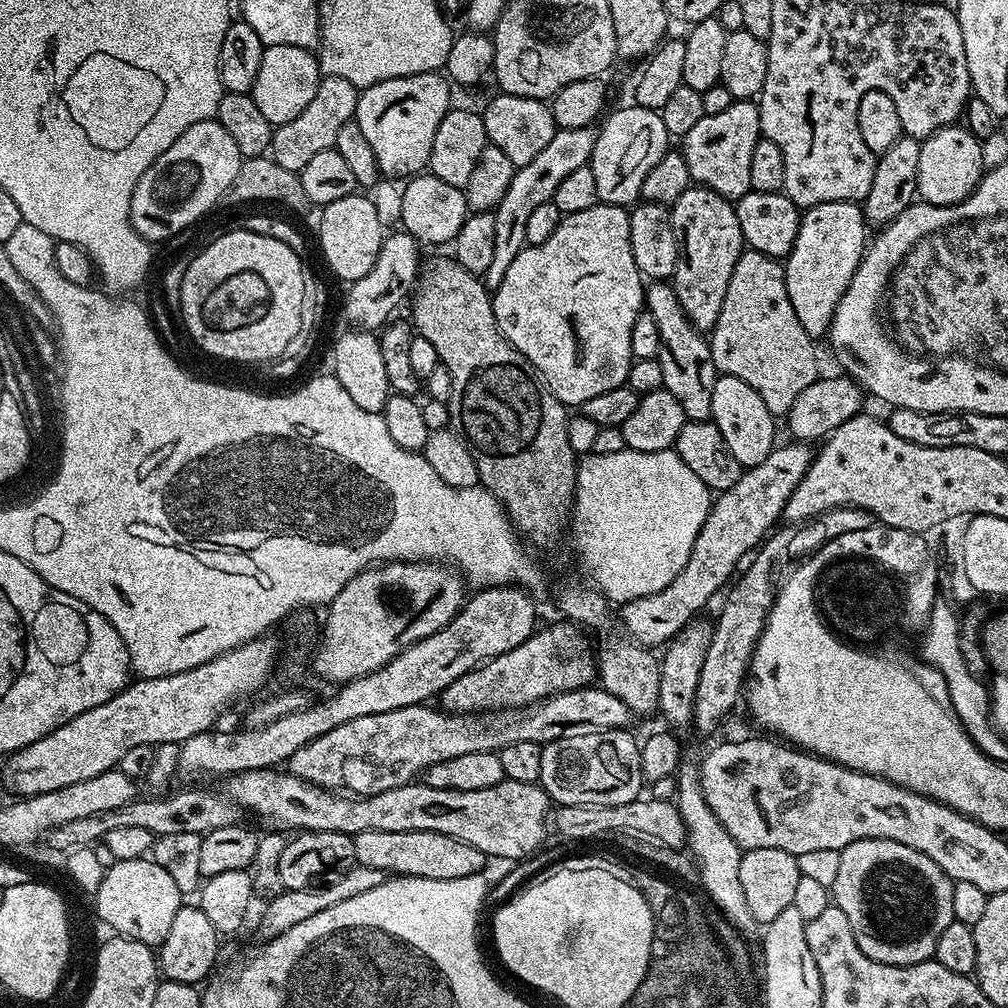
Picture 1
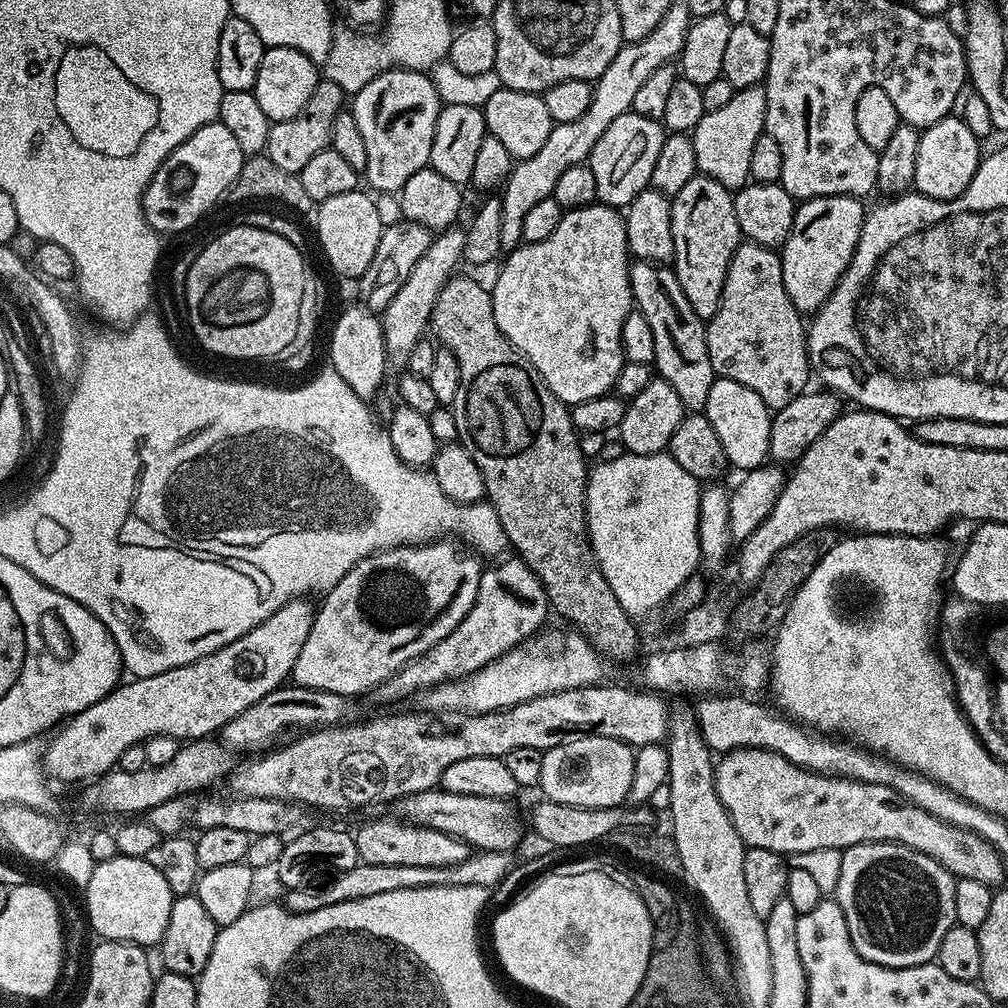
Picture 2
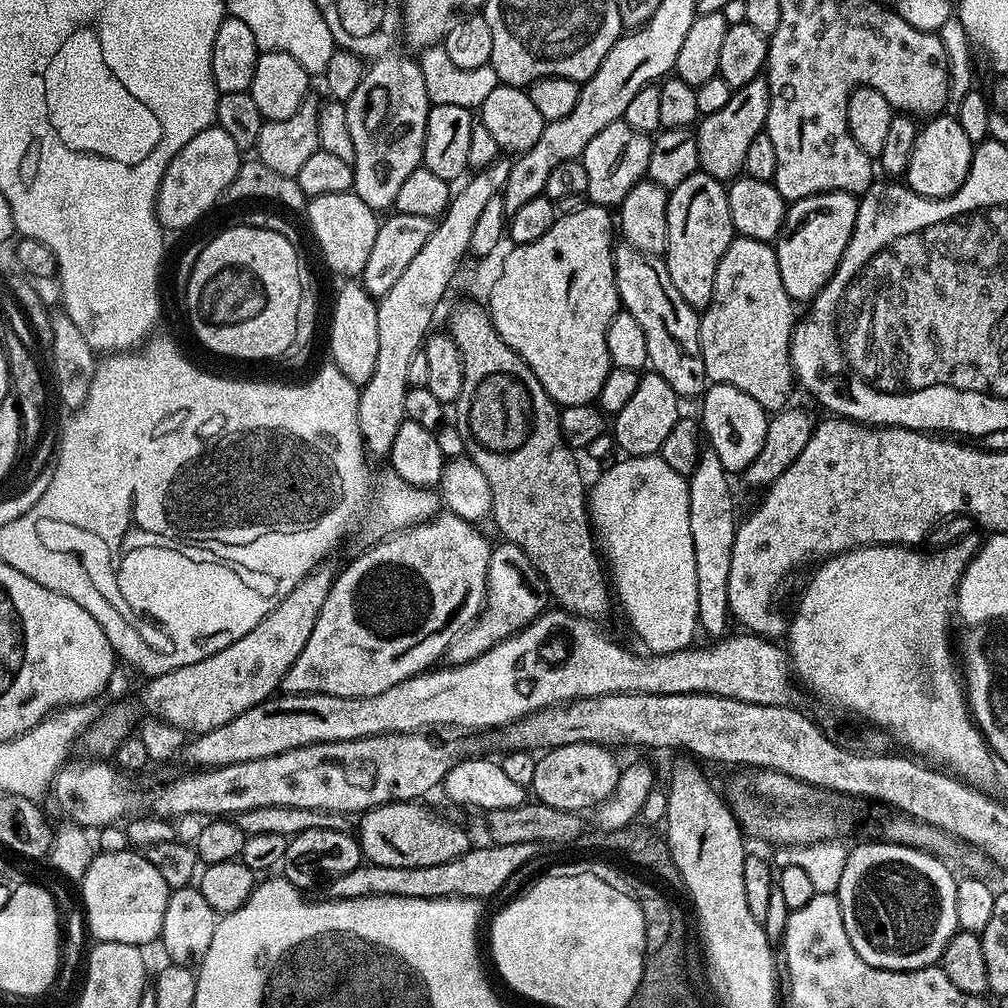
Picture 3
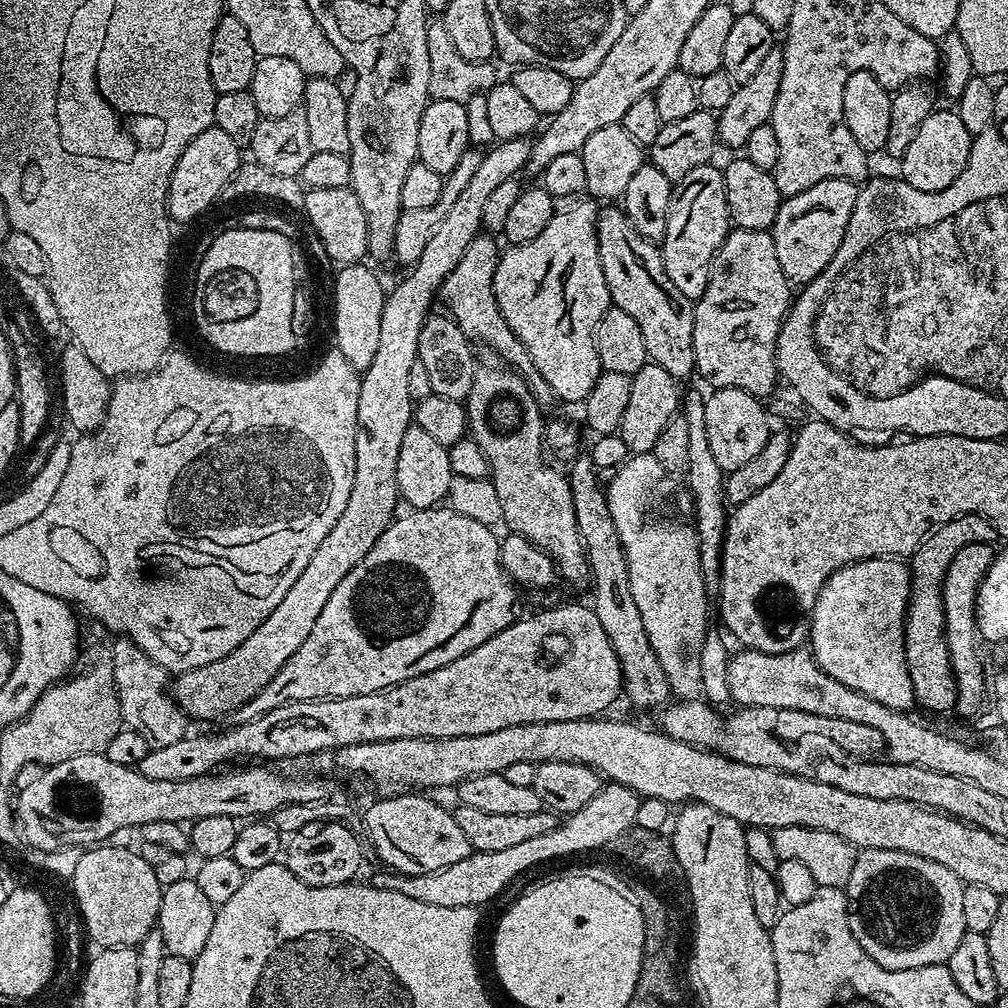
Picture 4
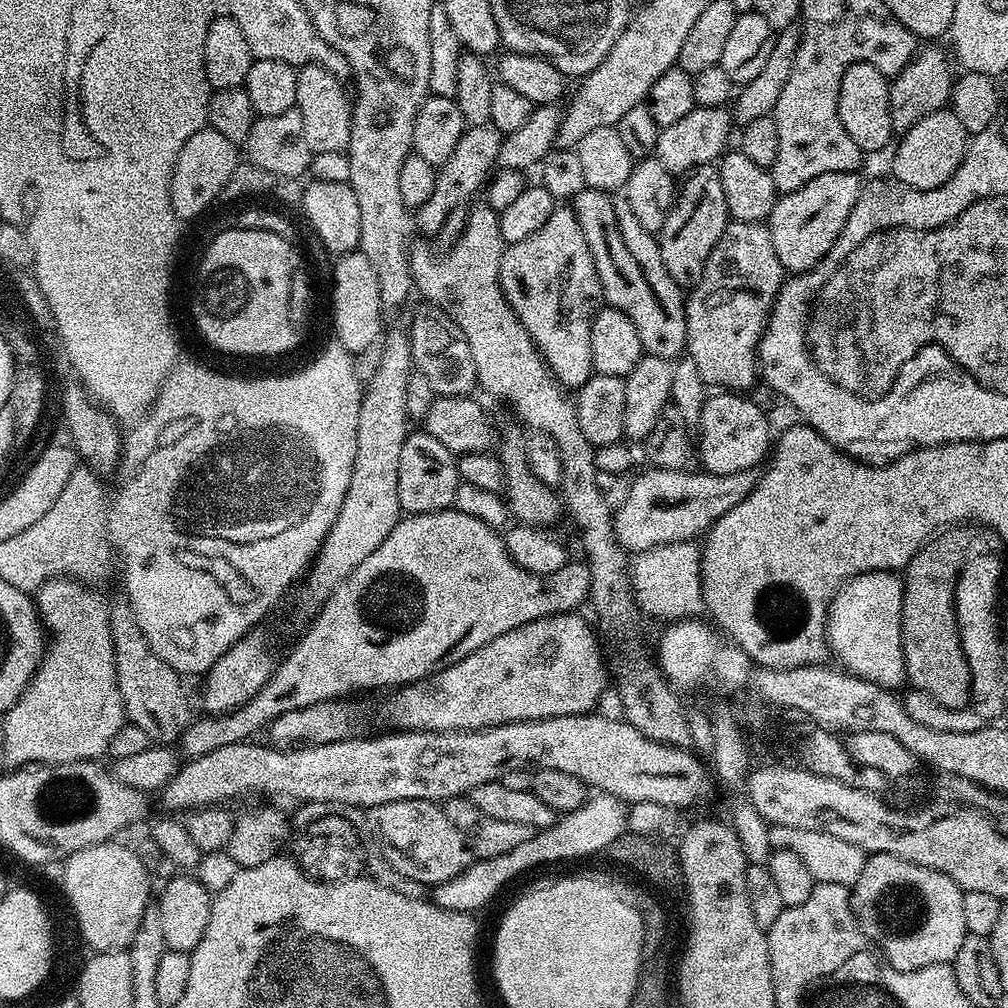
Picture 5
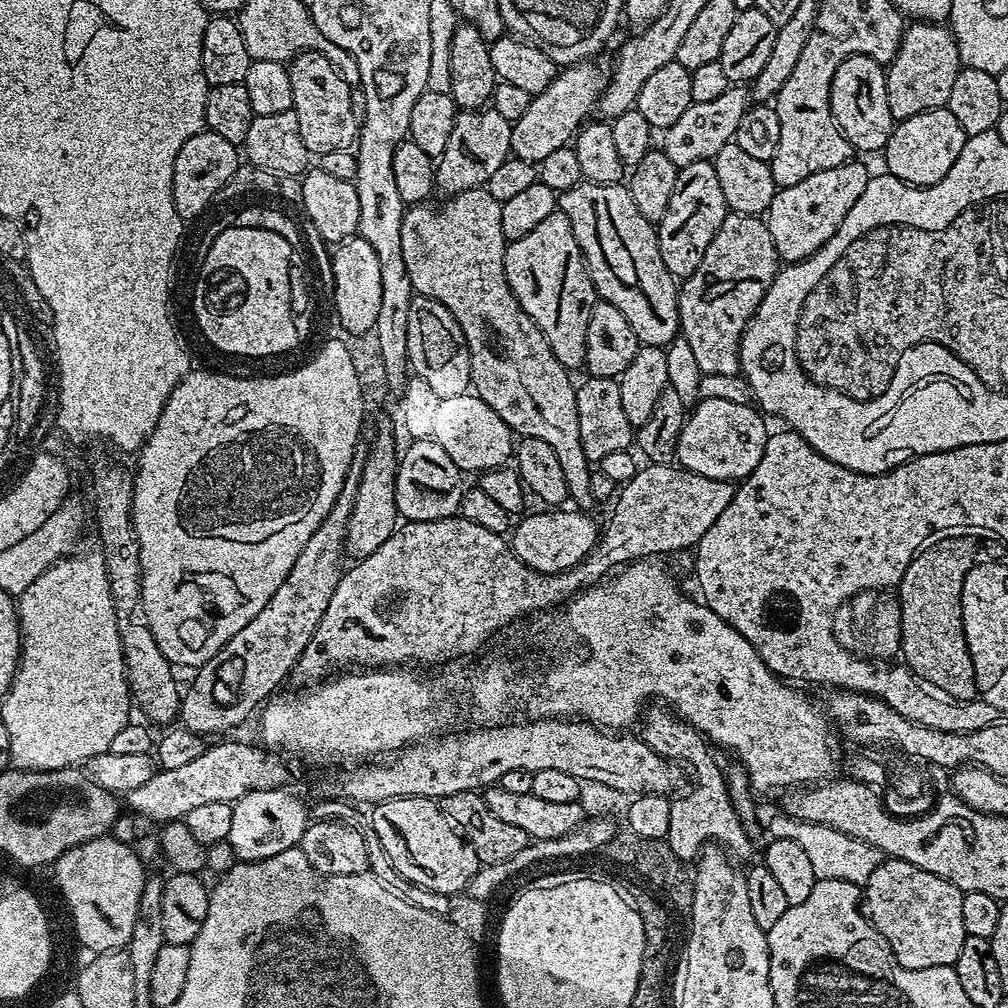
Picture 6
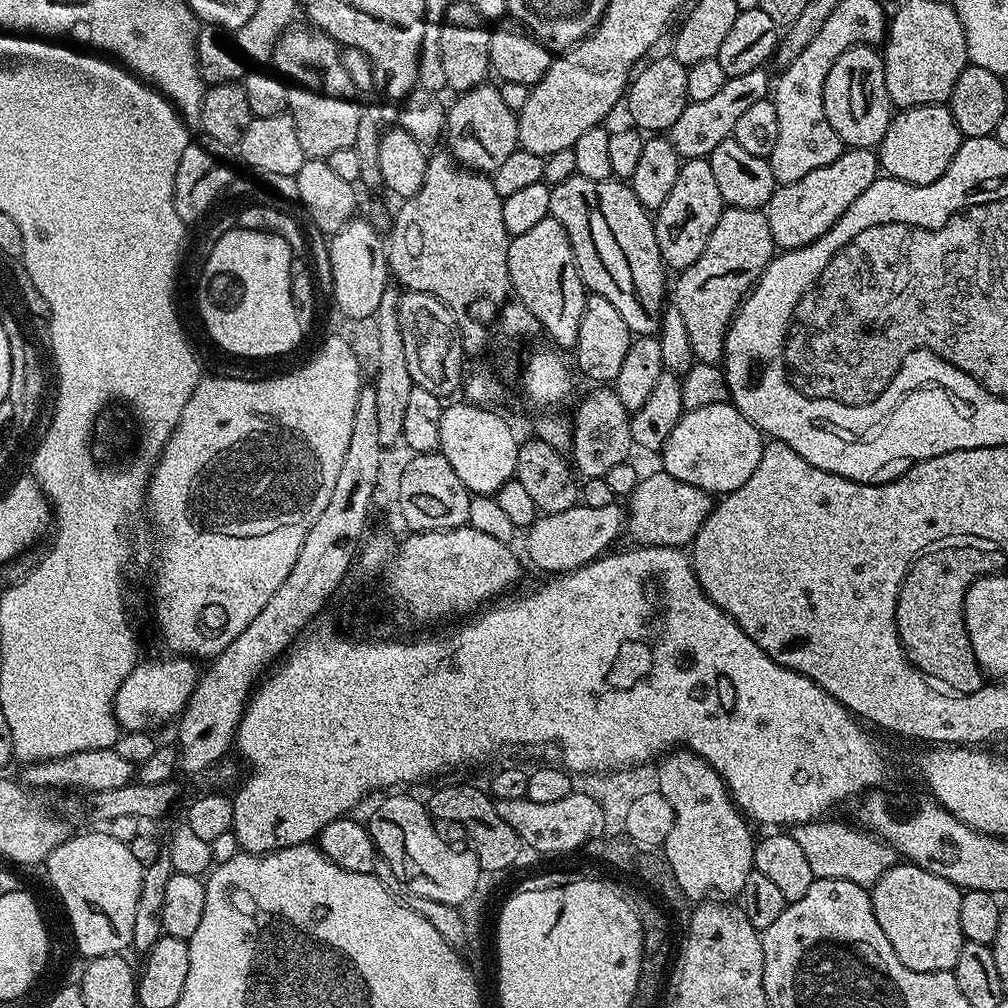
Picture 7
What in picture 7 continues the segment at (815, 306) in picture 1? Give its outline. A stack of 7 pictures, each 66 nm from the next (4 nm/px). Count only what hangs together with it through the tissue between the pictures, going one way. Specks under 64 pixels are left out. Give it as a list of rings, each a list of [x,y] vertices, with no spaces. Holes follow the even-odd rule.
[[[848,148],[830,166],[810,170],[806,178],[777,187],[766,205],[770,234],[777,249],[801,248],[826,234],[854,206],[854,202],[878,179],[878,156],[871,148]]]

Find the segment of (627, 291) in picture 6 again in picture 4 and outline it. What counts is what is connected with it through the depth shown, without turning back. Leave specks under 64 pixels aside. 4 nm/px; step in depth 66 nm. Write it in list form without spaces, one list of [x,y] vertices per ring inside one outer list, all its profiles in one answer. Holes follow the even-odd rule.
[[[608,206],[599,213],[596,222],[598,246],[602,258],[602,274],[606,274],[606,286],[610,290],[612,304],[626,310],[642,326],[642,339],[646,341],[648,359],[662,366],[677,382],[684,382],[696,371],[694,362],[694,314],[693,301],[687,300],[670,282],[666,274],[660,248],[647,240],[630,222],[623,207]]]

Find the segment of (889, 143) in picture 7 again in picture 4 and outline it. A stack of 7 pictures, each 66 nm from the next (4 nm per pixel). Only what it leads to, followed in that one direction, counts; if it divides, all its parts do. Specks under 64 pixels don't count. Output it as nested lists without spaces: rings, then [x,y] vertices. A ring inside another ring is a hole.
[[[933,110],[926,122],[918,126],[918,134],[914,134],[914,142],[906,146],[906,154],[899,157],[899,175],[910,186],[914,186],[914,190],[946,190],[946,186],[950,186],[950,182],[954,182],[954,178],[958,178],[958,174],[966,170],[966,162],[972,149],[972,138],[973,133],[968,132],[966,126],[962,126],[962,118],[955,110]]]

